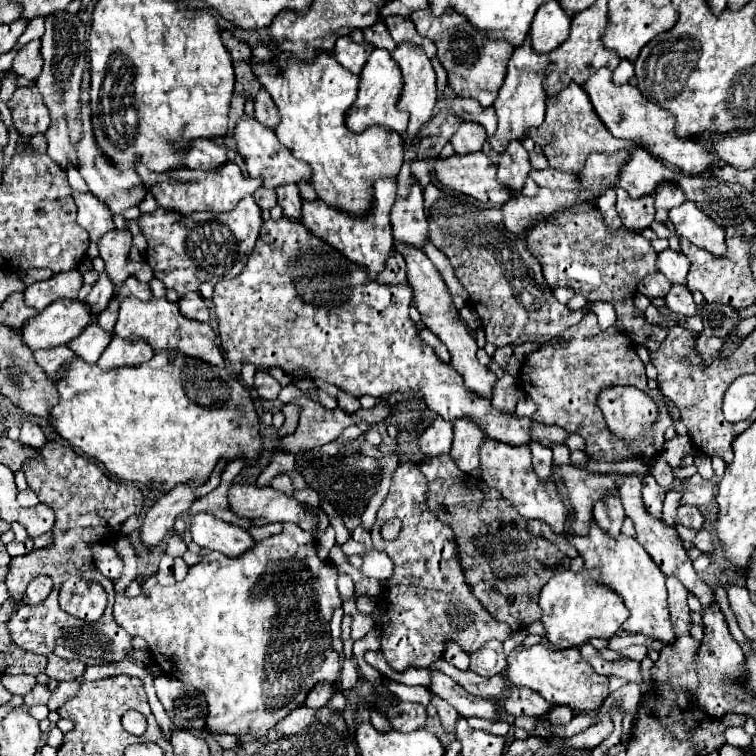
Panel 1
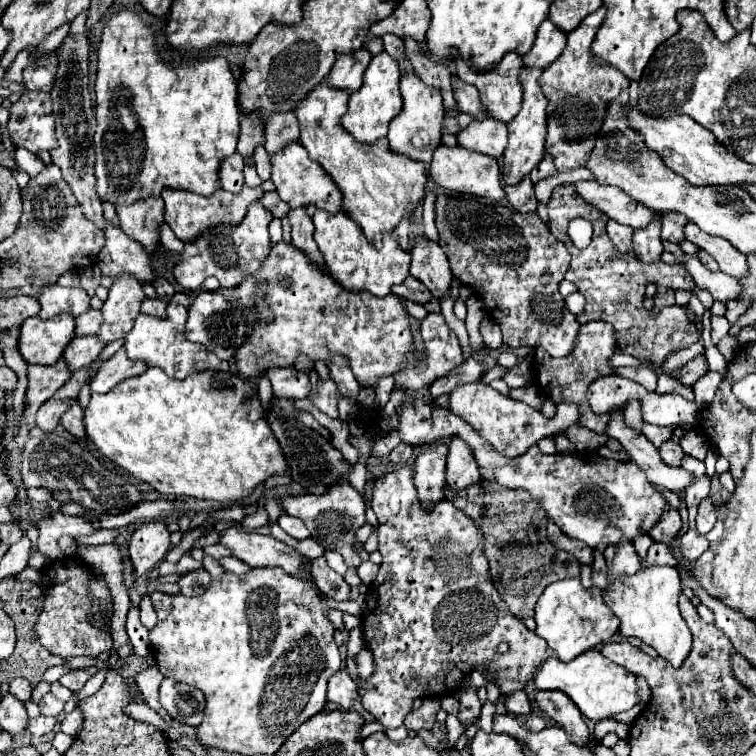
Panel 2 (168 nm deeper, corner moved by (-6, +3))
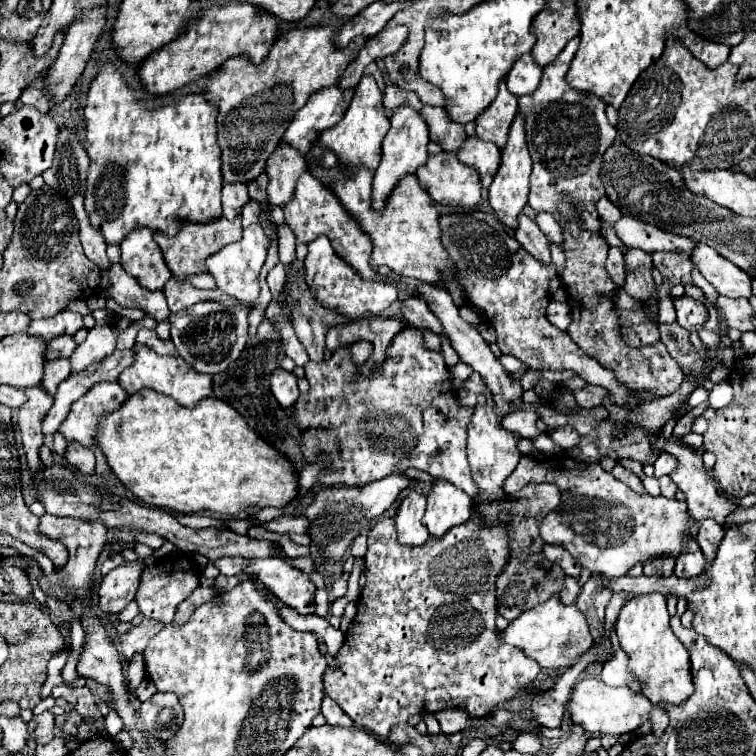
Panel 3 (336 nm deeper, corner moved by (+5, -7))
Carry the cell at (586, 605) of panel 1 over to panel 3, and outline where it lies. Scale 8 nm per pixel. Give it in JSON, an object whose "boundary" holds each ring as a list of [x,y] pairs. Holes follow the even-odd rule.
{"boundary":[[[558,594],[526,610],[514,622],[510,622],[508,628],[502,632],[502,640],[510,646],[524,650],[542,668],[552,670],[564,670],[572,666],[594,644],[586,616],[576,608],[576,604],[562,604]]]}

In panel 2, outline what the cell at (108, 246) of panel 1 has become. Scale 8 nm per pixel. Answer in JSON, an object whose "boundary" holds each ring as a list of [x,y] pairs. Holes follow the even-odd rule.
{"boundary":[[[121,276],[115,280],[113,288],[109,290],[109,298],[101,308],[103,324],[97,338],[103,346],[127,336],[127,330],[131,330],[131,322],[135,322],[139,316],[141,302],[145,298],[143,286],[135,278]]]}

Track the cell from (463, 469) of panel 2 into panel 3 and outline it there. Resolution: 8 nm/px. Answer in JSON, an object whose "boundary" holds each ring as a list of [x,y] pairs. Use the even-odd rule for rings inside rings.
{"boundary":[[[434,480],[428,492],[424,526],[432,536],[442,536],[448,528],[464,524],[472,512],[472,498],[446,480]]]}

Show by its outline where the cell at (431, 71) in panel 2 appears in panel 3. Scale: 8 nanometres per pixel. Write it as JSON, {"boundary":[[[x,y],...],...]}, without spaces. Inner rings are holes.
{"boundary":[[[424,104],[420,110],[420,116],[426,120],[426,124],[430,128],[430,140],[440,144],[442,150],[456,152],[460,142],[466,140],[464,126],[450,120],[450,116],[444,108],[434,108],[434,106]]]}

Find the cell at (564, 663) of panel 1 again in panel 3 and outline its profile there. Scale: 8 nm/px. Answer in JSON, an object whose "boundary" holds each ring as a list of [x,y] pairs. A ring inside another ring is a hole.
{"boundary":[[[582,676],[574,684],[570,700],[568,700],[568,714],[574,724],[582,726],[584,730],[588,730],[592,734],[620,736],[620,734],[640,728],[646,720],[652,722],[654,734],[662,734],[664,728],[668,726],[668,716],[664,714],[664,710],[660,710],[658,706],[648,702],[648,698],[644,694],[636,694],[628,686],[620,686],[620,688],[606,686],[602,680],[594,678],[594,676]]]}

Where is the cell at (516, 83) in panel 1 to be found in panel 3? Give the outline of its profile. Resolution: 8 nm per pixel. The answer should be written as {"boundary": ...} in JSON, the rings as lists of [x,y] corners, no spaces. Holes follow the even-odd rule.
{"boundary":[[[518,114],[510,126],[508,142],[502,150],[502,164],[494,176],[494,182],[488,188],[488,198],[490,206],[494,208],[496,216],[500,222],[504,222],[510,228],[516,228],[516,216],[522,212],[526,200],[528,200],[528,190],[530,190],[530,172],[532,172],[532,160],[528,156],[528,146],[526,146],[526,136],[524,136],[524,116]]]}

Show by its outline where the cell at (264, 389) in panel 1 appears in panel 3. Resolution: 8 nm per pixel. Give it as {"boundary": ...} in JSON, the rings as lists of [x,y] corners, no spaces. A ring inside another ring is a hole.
{"boundary":[[[276,368],[270,376],[270,390],[274,394],[274,398],[278,400],[278,404],[282,408],[294,406],[300,392],[298,392],[298,378],[292,372],[286,372],[282,368]]]}

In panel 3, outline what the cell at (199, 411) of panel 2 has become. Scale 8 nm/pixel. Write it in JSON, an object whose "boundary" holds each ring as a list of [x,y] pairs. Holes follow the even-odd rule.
{"boundary":[[[140,388],[126,398],[122,406],[102,416],[94,446],[104,454],[116,478],[144,504],[168,508],[180,514],[210,510],[214,514],[236,514],[240,504],[246,506],[286,506],[298,496],[298,480],[288,460],[280,460],[280,452],[272,450],[266,440],[256,436],[246,420],[220,398],[202,398],[194,408],[176,404],[172,398]]]}

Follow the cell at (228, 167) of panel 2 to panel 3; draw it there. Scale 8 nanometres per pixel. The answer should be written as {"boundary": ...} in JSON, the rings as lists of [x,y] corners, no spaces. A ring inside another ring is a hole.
{"boundary":[[[224,182],[222,188],[222,216],[234,218],[242,206],[248,202],[248,190],[242,182]]]}

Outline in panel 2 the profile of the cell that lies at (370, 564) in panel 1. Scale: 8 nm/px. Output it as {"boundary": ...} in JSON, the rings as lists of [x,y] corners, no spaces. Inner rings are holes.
{"boundary":[[[367,560],[367,562],[363,562],[363,564],[357,568],[357,576],[361,578],[361,582],[363,584],[370,586],[371,582],[375,580],[375,574],[377,574],[377,570],[379,570],[379,566]]]}

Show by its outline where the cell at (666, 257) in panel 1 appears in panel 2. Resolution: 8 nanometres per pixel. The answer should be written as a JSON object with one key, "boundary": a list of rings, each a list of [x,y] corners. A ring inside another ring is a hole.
{"boundary":[[[685,256],[685,268],[689,270],[689,274],[693,276],[695,284],[699,288],[705,288],[711,292],[711,296],[715,300],[719,300],[721,304],[727,306],[727,302],[731,300],[739,300],[741,296],[741,282],[733,276],[721,274],[721,272],[711,272],[707,270],[699,258],[693,256]]]}

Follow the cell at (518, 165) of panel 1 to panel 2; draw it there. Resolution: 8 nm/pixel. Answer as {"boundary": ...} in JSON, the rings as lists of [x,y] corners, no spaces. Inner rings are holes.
{"boundary":[[[529,176],[523,178],[521,184],[517,186],[507,186],[505,188],[505,194],[507,194],[507,200],[509,204],[519,210],[519,212],[535,212],[537,210],[537,198],[535,198],[535,192],[533,192],[533,182]]]}

